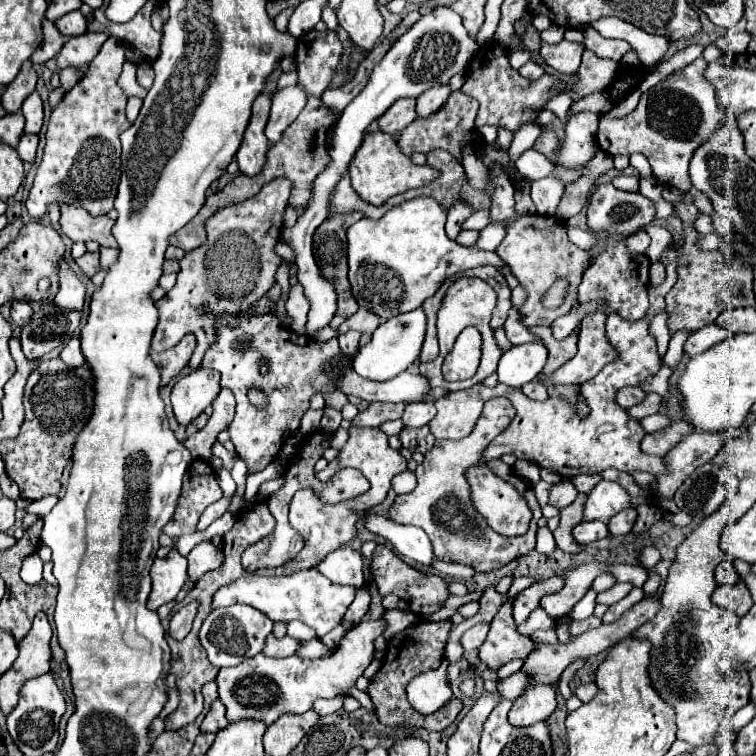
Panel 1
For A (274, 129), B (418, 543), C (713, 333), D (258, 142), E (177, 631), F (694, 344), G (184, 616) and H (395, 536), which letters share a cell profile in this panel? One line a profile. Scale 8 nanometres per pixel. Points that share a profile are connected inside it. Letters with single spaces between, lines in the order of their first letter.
A
B H
C F
D
E G

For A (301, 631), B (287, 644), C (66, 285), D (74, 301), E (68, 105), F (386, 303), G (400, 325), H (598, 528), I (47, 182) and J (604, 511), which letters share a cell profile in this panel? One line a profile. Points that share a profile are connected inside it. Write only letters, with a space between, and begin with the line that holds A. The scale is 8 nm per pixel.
A
B
C D
E I
F
G
H
J

